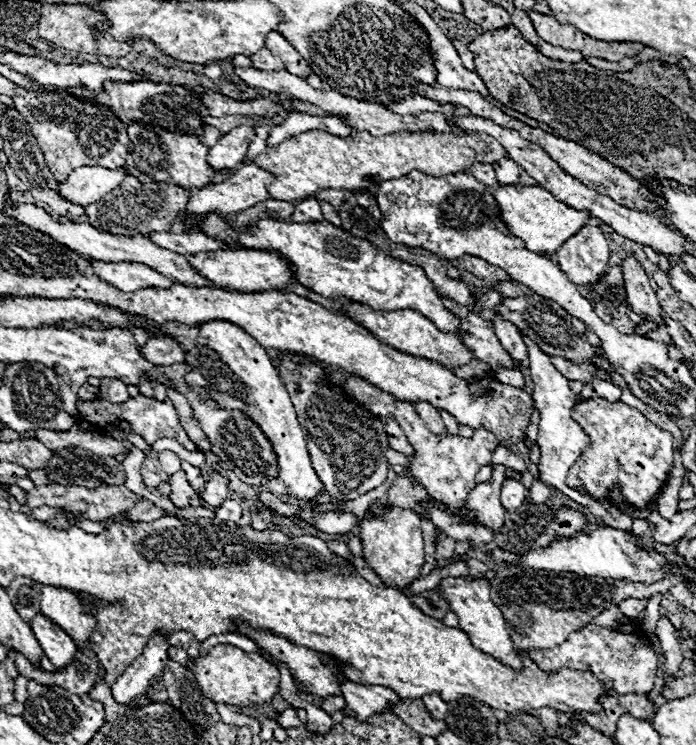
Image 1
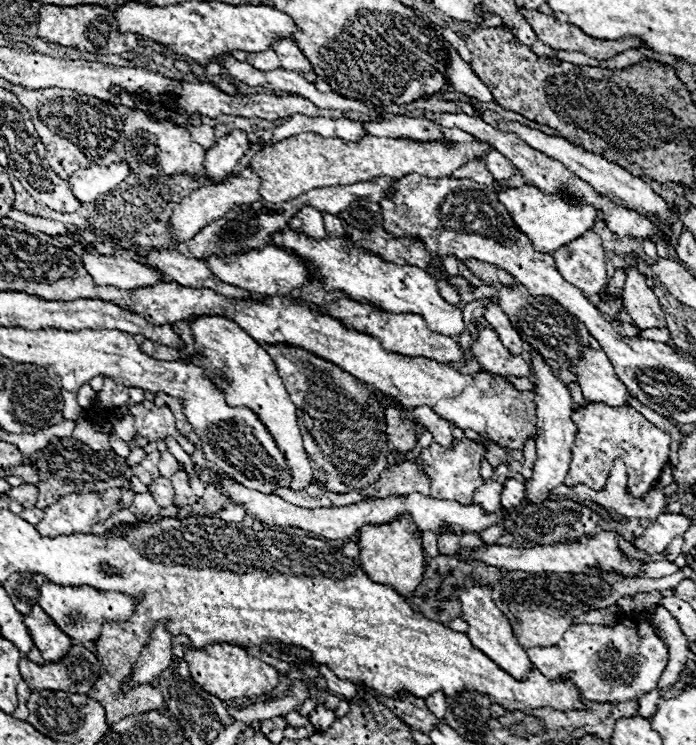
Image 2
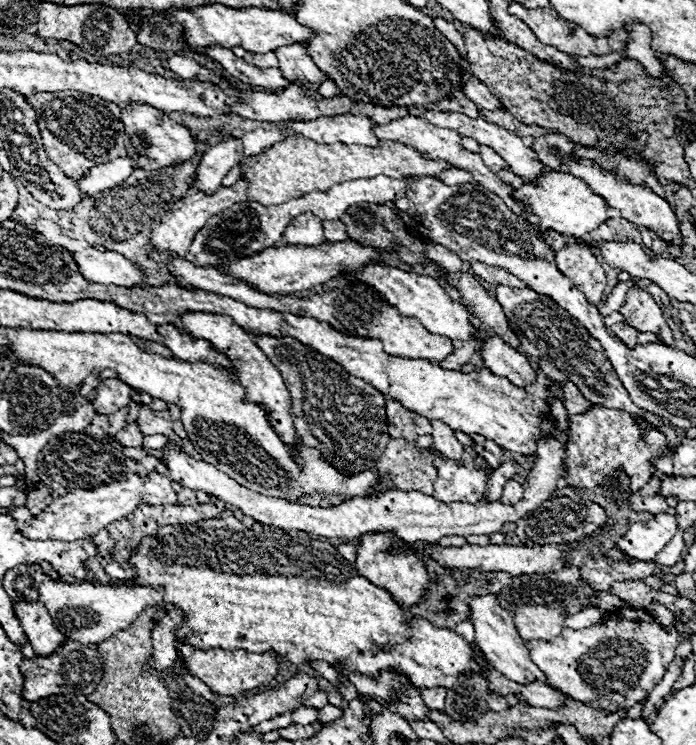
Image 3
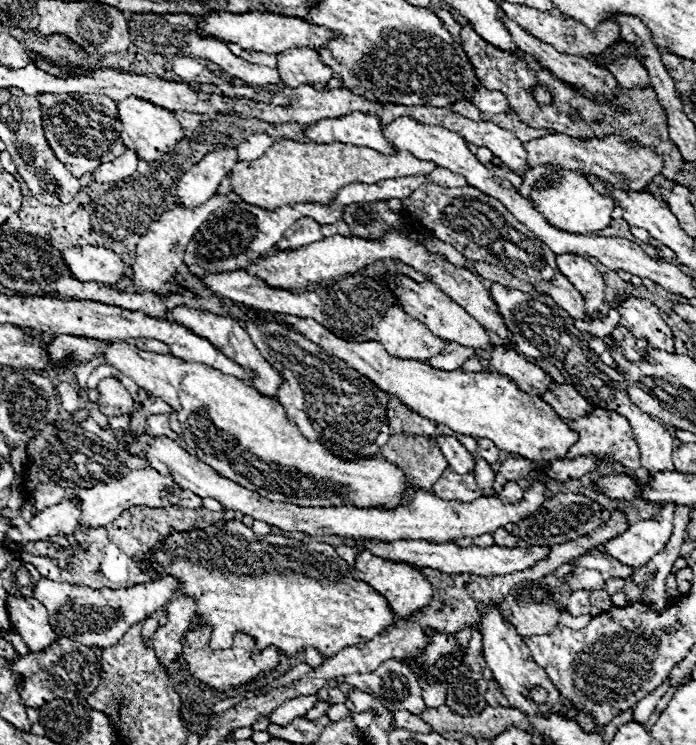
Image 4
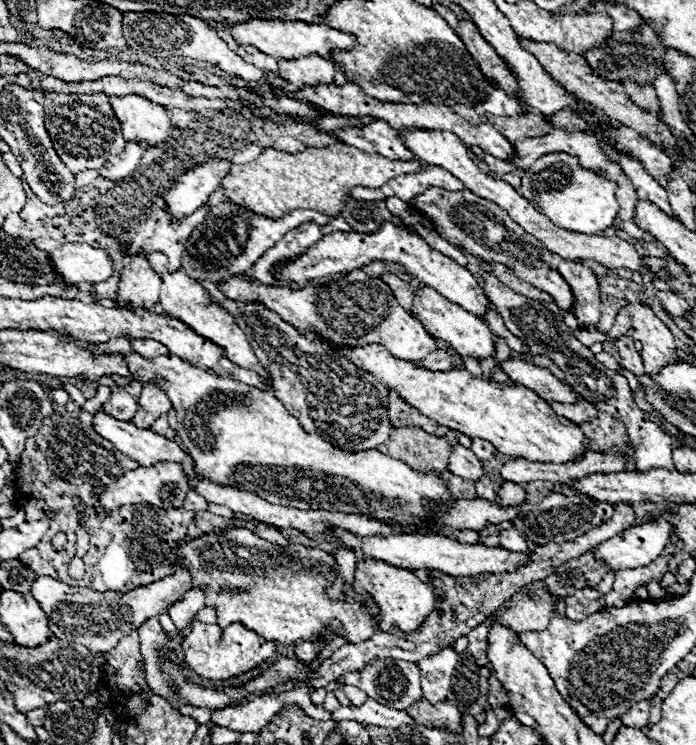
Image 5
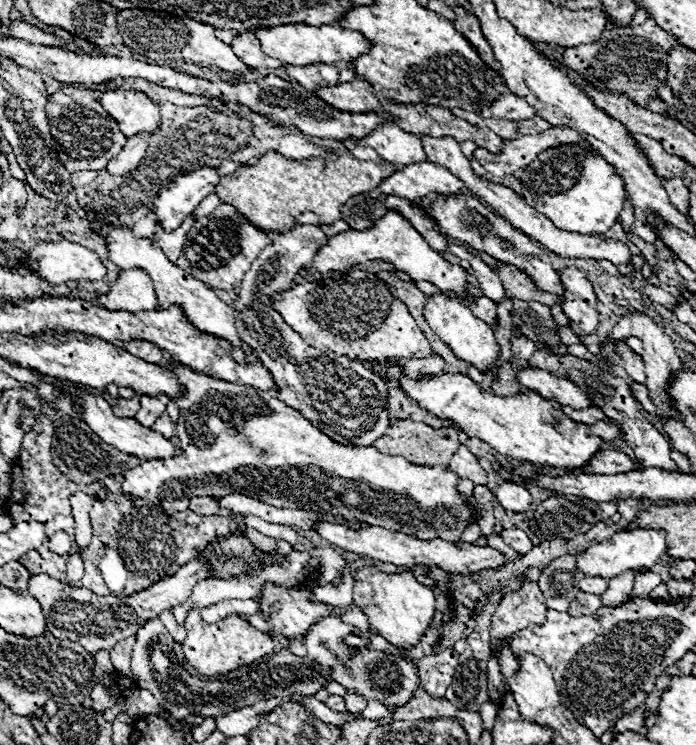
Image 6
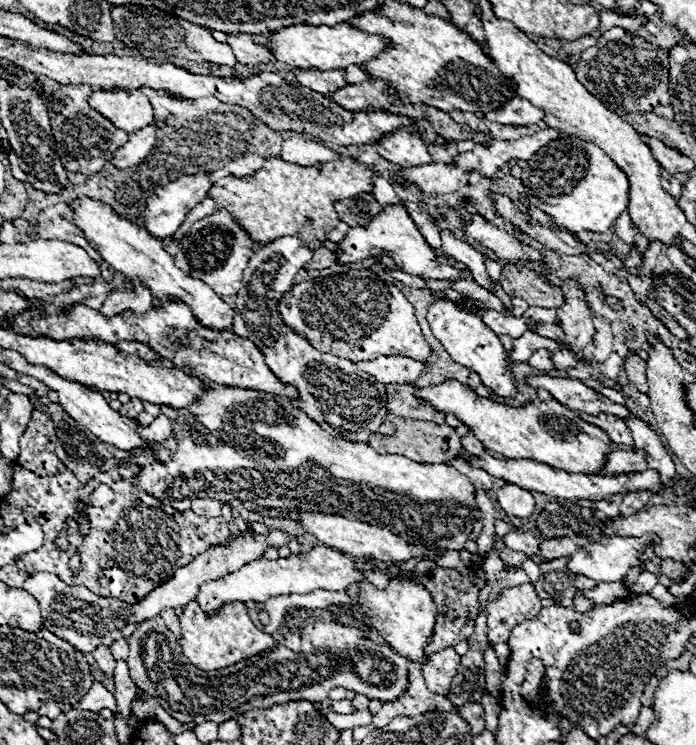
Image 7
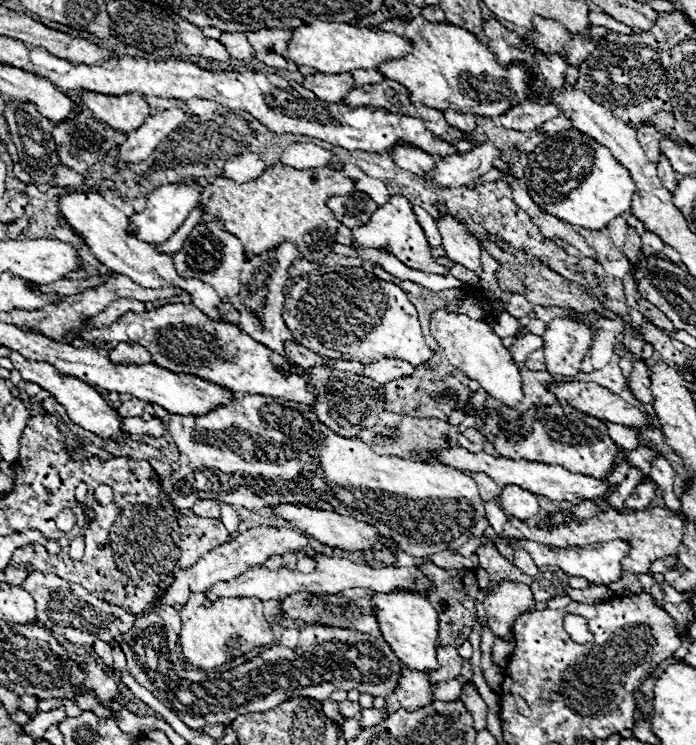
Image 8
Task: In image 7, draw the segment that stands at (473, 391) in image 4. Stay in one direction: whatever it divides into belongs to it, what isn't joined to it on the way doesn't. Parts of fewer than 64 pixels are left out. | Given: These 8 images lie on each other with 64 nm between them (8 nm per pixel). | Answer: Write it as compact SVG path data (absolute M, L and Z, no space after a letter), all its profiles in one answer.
M446 380L444 384L432 388L422 388L418 390L418 396L428 400L438 412L454 414L476 434L480 442L486 444L488 450L494 450L506 458L528 458L554 468L564 468L568 472L600 474L608 454L612 452L612 442L600 426L582 420L574 410L556 400L534 400L524 408L512 408L488 398L478 398L470 386L462 386L456 380Z

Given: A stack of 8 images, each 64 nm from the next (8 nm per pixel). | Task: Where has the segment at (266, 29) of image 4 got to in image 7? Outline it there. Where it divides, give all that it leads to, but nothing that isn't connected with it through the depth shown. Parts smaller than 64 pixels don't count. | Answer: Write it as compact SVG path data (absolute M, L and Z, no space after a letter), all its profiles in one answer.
M346 22L334 24L334 26L308 26L308 24L298 24L290 28L280 28L272 36L274 40L274 56L278 62L290 64L294 68L316 68L316 70L346 70L346 66L362 66L364 62L376 58L390 40L382 36L372 36L364 34L358 28L348 26Z

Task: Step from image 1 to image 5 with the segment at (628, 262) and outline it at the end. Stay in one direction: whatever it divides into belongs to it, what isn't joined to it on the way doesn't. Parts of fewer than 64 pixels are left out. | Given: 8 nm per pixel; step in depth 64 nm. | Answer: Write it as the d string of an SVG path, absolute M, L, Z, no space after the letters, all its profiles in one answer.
M628 304L624 306L618 316L616 316L616 322L614 326L610 328L608 334L598 332L596 329L593 330L572 330L574 337L582 342L585 346L590 347L596 342L605 342L610 340L616 340L620 336L632 336L634 340L640 340L642 342L642 360L644 360L644 366L646 366L646 372L648 374L660 374L664 364L668 362L676 362L678 360L678 354L676 354L676 346L674 346L674 338L670 334L670 330L664 326L664 322L660 318L654 316L652 308L648 308L646 304Z

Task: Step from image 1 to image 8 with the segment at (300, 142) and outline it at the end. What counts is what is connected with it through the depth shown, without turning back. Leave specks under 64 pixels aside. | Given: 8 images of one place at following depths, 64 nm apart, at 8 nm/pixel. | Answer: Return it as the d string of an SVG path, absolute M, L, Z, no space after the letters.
M272 166L264 170L264 174L256 180L238 184L230 178L216 178L208 186L204 186L204 192L200 194L200 204L206 208L204 218L200 222L208 220L222 220L224 228L232 232L242 244L244 244L244 254L248 258L260 256L264 252L270 252L272 248L278 248L282 242L292 242L308 262L320 262L324 256L332 254L332 246L336 244L336 232L338 232L338 222L330 208L324 204L330 196L346 196L354 190L354 184L350 178L346 178L340 170L334 168L310 168L310 170L294 170L290 166Z

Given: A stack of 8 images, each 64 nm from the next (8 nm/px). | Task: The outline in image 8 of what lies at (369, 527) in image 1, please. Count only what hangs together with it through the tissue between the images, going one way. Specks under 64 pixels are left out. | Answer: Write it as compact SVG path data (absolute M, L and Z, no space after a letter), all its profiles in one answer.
M392 592L392 594L374 594L372 602L376 606L376 616L380 622L382 638L388 640L390 648L404 660L404 664L418 672L430 672L438 668L436 648L438 648L438 614L432 604L410 592Z

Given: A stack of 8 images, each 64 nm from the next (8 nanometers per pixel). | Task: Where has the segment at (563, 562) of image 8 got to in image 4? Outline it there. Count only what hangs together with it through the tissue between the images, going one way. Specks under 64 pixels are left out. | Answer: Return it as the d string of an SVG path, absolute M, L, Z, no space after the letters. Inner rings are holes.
M666 504L660 514L656 514L652 520L642 520L632 524L626 532L620 536L608 540L604 544L604 550L608 556L616 558L618 562L638 568L652 560L654 554L658 554L668 538L672 536L674 528L674 504ZM498 528L492 536L494 536L494 542L500 544L500 546L506 546L506 548L516 548L516 546L518 546L516 536L512 536L512 534L510 534L508 530L504 530L504 528Z

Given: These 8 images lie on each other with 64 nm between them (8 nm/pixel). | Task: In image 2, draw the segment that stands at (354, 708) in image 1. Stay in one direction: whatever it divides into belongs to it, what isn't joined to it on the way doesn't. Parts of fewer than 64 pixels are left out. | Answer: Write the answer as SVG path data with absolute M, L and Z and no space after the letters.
M318 664L318 670L320 670L320 674L326 678L326 682L328 682L328 688L334 692L334 694L340 694L340 696L344 696L344 698L348 698L348 700L356 700L356 698L362 698L364 696L364 692L356 686L356 684L352 684L352 682L348 682L348 680L340 680L332 670L328 670L324 664Z

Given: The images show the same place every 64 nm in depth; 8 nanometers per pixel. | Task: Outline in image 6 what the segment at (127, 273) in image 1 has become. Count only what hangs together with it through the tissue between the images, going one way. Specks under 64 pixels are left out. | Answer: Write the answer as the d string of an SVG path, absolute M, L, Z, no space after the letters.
M74 242L36 244L26 250L26 264L40 278L62 284L68 280L102 280L106 268L88 248Z

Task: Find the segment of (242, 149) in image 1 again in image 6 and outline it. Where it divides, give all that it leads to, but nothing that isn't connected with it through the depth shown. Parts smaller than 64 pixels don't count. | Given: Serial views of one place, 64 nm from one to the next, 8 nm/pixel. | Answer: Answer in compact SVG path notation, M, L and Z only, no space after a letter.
M200 168L162 188L152 202L152 212L158 216L162 230L176 230L196 210L196 206L214 192L218 180L220 176L216 168Z

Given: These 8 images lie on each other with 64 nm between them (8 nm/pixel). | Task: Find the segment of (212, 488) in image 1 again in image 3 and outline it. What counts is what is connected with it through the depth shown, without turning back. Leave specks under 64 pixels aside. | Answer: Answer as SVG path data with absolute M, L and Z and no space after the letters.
M214 498L214 506L206 506L206 504L200 504L196 508L184 508L184 506L146 506L146 518L120 518L116 522L112 522L108 528L104 530L98 530L94 536L92 536L92 542L96 544L98 548L98 554L88 558L84 564L88 566L88 570L94 574L96 582L90 582L90 584L114 584L114 580L120 580L120 582L128 582L136 576L136 570L130 568L128 558L130 558L130 550L134 550L144 536L158 536L158 530L164 526L164 524L196 524L200 520L212 520L212 518L218 518L220 514L224 512L224 502L216 500Z

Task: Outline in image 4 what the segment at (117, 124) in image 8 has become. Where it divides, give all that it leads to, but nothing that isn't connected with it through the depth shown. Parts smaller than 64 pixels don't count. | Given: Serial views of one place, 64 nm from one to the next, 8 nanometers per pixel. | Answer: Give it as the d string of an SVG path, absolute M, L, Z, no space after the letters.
M128 96L122 102L116 102L120 122L122 122L122 140L128 148L132 148L140 160L156 160L162 154L170 152L178 140L184 136L184 128L166 108L148 104L148 100L140 100L136 96Z

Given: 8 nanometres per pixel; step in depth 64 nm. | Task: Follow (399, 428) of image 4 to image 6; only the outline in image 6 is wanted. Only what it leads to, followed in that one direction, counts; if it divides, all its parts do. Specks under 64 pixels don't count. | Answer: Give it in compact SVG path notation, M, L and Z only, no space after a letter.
M390 386L388 388L388 414L390 418L398 418L398 420L416 420L416 422L424 422L432 428L442 428L444 420L434 418L432 414L428 414L426 410L422 410L414 400L410 400L402 388L398 386Z

